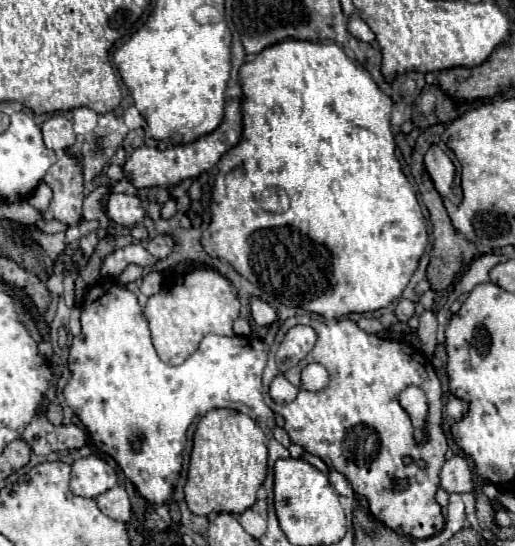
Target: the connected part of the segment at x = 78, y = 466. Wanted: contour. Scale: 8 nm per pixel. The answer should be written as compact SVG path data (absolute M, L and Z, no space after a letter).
M90 455L72 463L70 491L94 499L116 485L116 471L102 459Z

